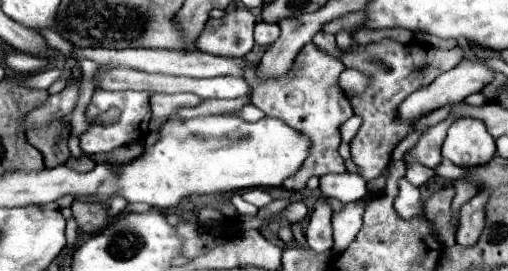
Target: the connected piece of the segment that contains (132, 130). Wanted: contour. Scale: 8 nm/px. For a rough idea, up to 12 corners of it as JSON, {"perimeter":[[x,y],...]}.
{"perimeter":[[94,92],[86,110],[118,108],[118,122],[80,136],[84,154],[148,134],[148,92]]}

